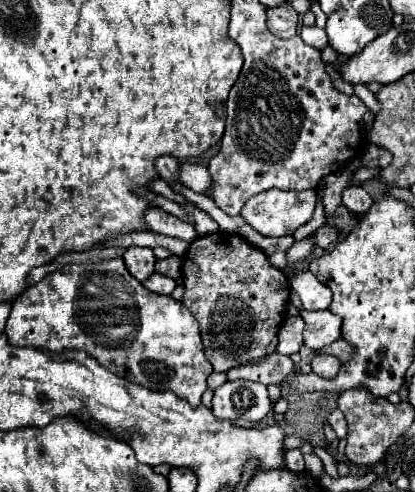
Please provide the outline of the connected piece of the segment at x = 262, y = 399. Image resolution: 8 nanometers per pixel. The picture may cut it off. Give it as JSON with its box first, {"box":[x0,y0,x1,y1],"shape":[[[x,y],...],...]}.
{"box":[211,379,271,421],"shape":[[[237,379],[215,389],[211,409],[217,419],[261,421],[271,411],[271,401],[265,385]]]}

